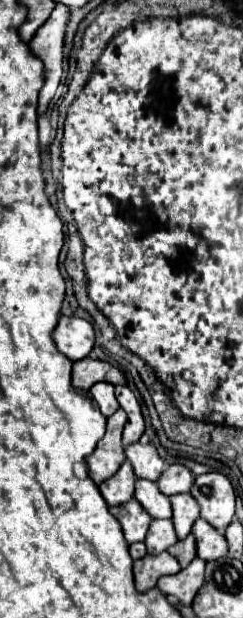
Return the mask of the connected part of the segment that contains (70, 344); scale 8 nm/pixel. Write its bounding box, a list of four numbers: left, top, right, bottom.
[53,317,95,361]

